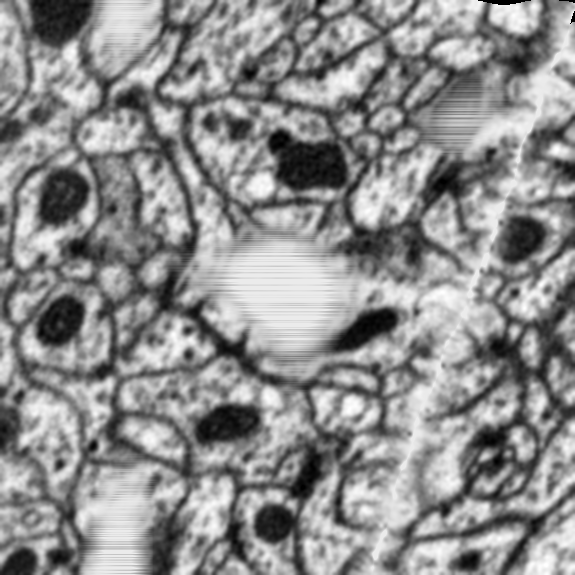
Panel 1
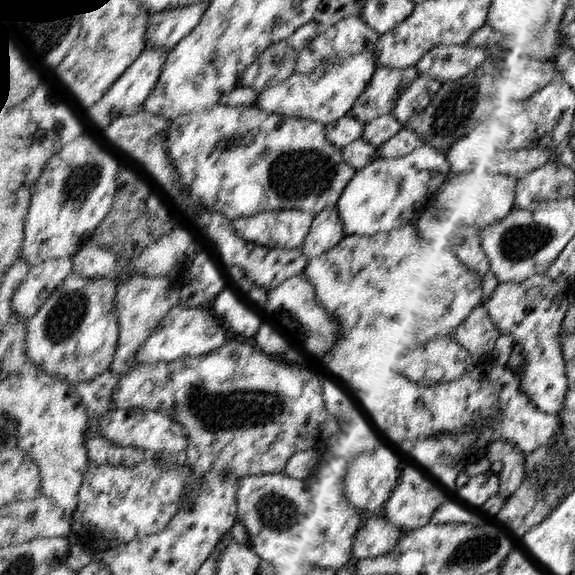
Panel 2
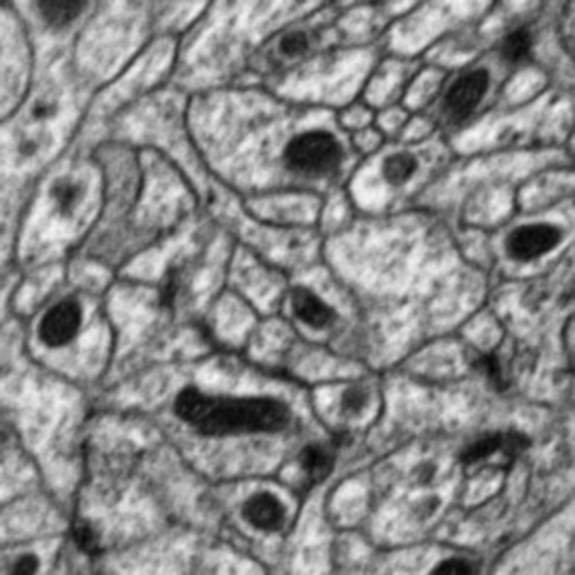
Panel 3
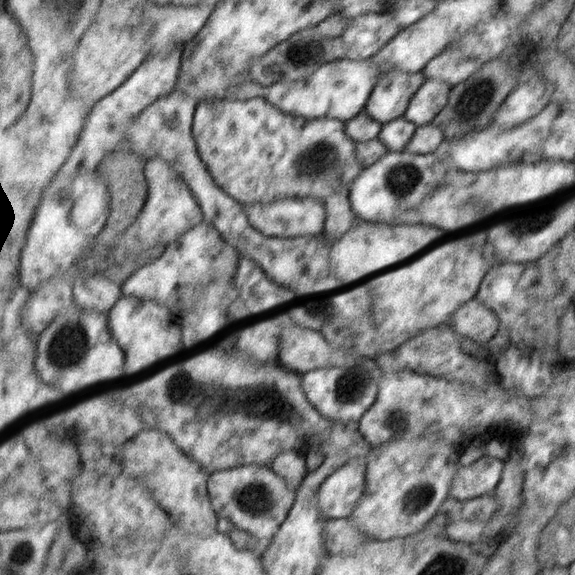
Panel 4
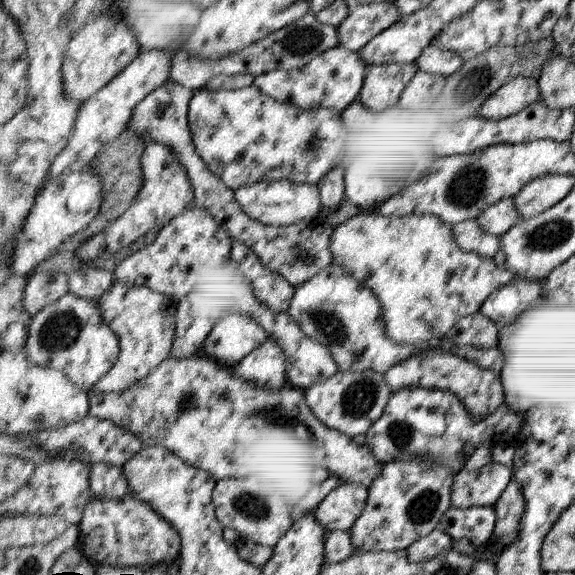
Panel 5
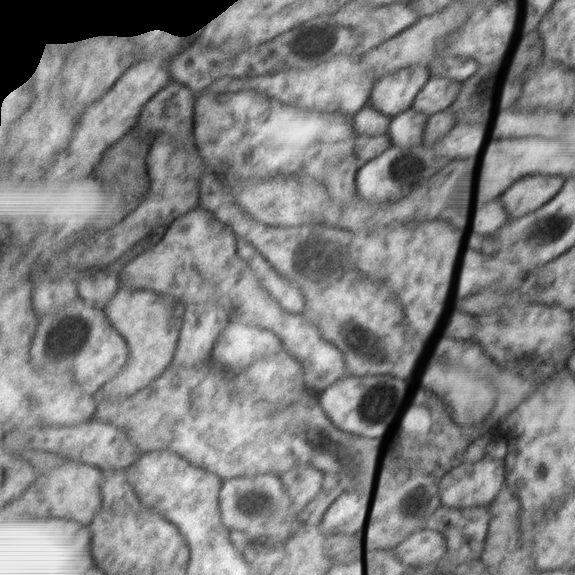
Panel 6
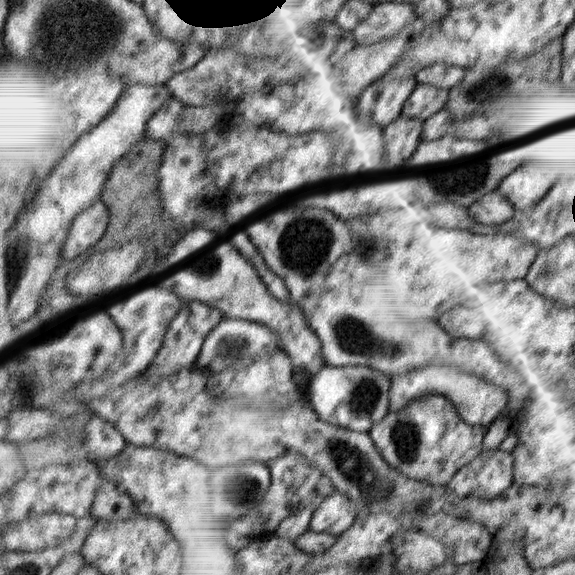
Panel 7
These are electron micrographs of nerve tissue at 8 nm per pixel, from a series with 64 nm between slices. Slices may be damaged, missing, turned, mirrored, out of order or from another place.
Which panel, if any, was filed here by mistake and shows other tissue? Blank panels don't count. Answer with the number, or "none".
none

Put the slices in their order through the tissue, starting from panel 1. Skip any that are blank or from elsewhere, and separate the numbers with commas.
1, 2, 3, 4, 5, 6, 7

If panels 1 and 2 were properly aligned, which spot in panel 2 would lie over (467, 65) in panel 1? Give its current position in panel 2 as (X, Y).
(461, 71)

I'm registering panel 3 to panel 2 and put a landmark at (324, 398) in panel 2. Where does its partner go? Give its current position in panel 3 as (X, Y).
(314, 406)

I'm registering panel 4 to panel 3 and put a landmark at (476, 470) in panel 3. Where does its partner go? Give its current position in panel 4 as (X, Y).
(472, 461)

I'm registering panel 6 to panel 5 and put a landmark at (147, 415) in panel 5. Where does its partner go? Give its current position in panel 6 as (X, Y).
(155, 417)

